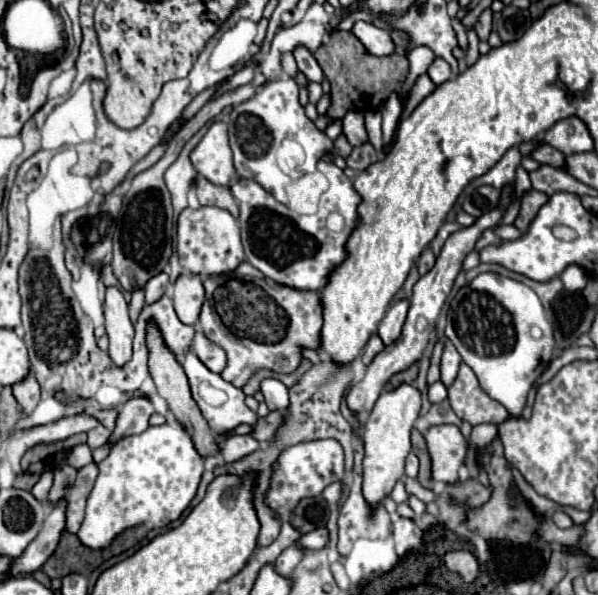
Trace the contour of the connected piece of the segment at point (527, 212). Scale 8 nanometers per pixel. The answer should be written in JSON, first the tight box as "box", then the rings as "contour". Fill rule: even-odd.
{"box":[514,189,548,233],"contour":[[[536,189],[526,191],[526,193],[522,195],[522,199],[520,199],[520,213],[518,213],[516,221],[514,221],[514,227],[516,227],[520,233],[524,233],[524,231],[528,229],[530,221],[536,217],[538,209],[540,209],[546,201],[548,201],[548,195],[544,195],[544,193],[540,193],[540,191],[536,191]]]}

